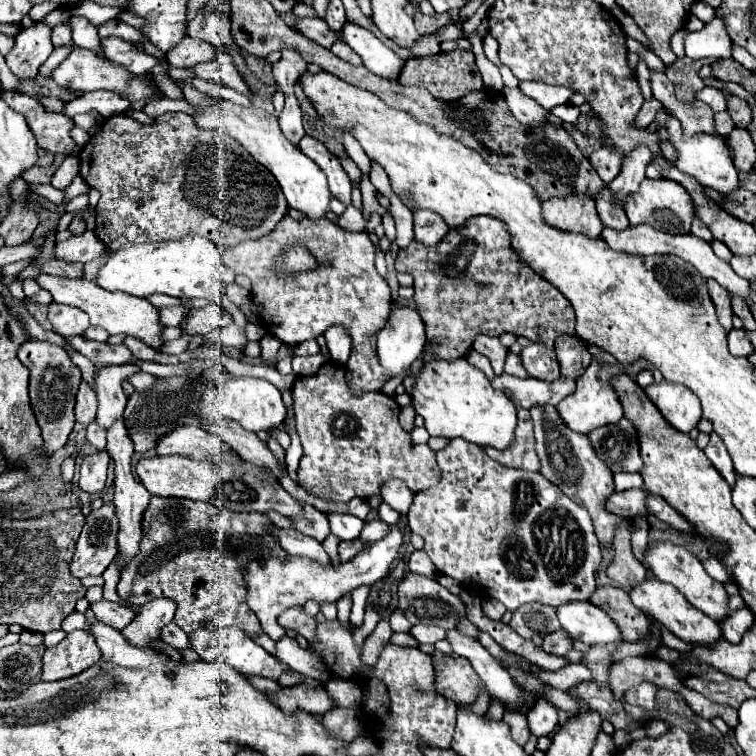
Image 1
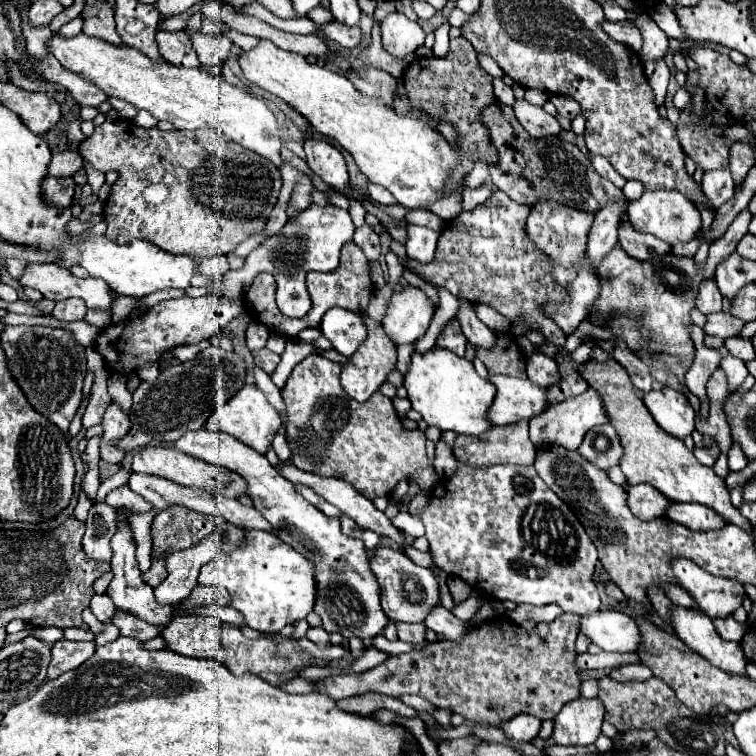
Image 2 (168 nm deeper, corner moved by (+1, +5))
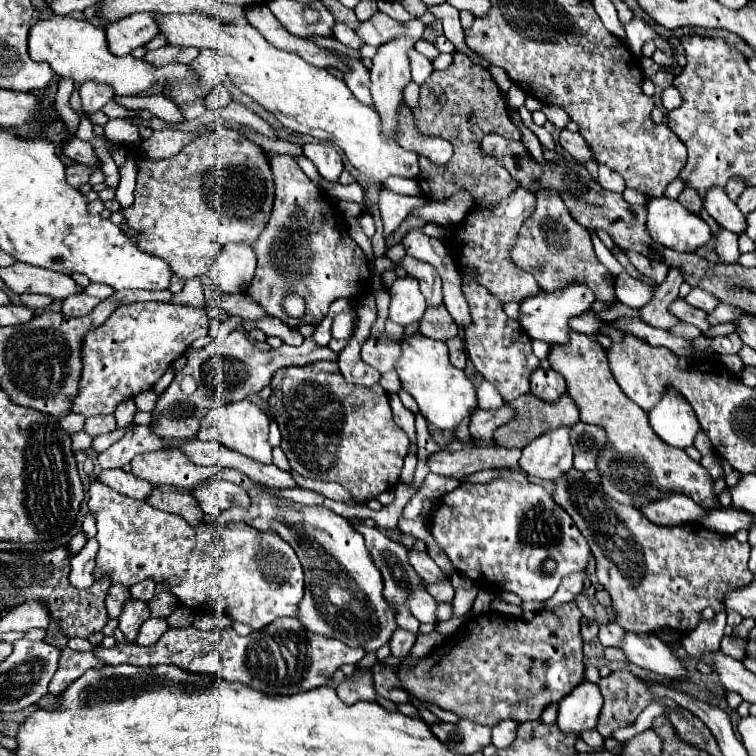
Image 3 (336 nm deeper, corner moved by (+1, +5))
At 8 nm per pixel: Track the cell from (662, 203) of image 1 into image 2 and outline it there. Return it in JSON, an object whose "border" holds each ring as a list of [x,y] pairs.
{"border":[[[644,190],[644,194],[628,204],[628,220],[630,224],[644,234],[652,234],[668,244],[690,242],[700,232],[700,212],[684,194],[678,190]]]}

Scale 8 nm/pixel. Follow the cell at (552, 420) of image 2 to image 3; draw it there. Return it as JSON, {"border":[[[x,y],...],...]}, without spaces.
{"border":[[[562,426],[534,438],[522,448],[520,468],[536,478],[554,480],[572,468],[572,426]]]}

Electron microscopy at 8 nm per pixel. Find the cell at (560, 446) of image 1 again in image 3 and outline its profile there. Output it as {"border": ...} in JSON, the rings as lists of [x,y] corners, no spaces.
{"border":[[[576,468],[564,472],[556,478],[552,498],[570,514],[578,530],[590,544],[596,558],[596,576],[604,584],[606,592],[612,596],[612,608],[616,612],[616,622],[630,632],[656,632],[660,628],[672,628],[682,634],[696,628],[700,622],[700,612],[704,608],[722,610],[722,596],[738,586],[752,582],[752,572],[748,570],[750,544],[738,542],[734,536],[716,534],[700,524],[692,526],[658,526],[648,522],[640,510],[634,506],[624,506],[606,496],[606,492],[596,492]]]}

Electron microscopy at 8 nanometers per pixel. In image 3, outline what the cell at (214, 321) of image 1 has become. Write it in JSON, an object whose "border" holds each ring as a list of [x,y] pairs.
{"border":[[[136,302],[118,306],[108,322],[88,332],[82,348],[82,378],[80,392],[72,404],[72,412],[88,416],[110,414],[116,404],[134,398],[156,384],[166,368],[180,358],[186,348],[210,330],[206,306],[186,306],[170,302]]]}

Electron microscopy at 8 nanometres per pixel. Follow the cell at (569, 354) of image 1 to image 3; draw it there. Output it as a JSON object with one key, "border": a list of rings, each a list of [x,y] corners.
{"border":[[[524,394],[516,400],[510,402],[510,406],[516,410],[516,416],[500,426],[496,432],[494,432],[494,442],[498,442],[500,446],[512,446],[512,448],[522,448],[526,446],[530,440],[534,440],[536,436],[552,430],[552,428],[558,428],[558,426],[570,426],[570,424],[576,424],[580,418],[578,418],[578,406],[576,402],[570,398],[570,394],[562,394],[556,402],[544,402],[540,398],[536,398],[534,394]]]}

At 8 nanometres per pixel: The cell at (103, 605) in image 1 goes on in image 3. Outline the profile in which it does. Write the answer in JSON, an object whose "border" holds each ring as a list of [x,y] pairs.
{"border":[[[148,618],[136,636],[136,644],[140,646],[152,646],[158,642],[158,638],[168,630],[168,622],[166,618]]]}

